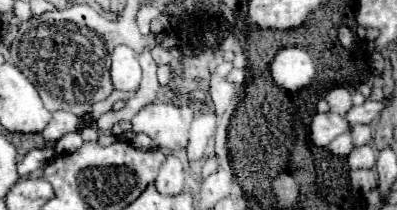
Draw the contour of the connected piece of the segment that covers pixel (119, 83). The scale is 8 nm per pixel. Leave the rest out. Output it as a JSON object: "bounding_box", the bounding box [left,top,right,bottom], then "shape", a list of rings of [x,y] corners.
{"bounding_box":[112,45,142,91],"shape":[[[120,45],[112,51],[112,85],[118,91],[136,91],[140,85],[142,69],[138,63],[138,53],[126,45]]]}

